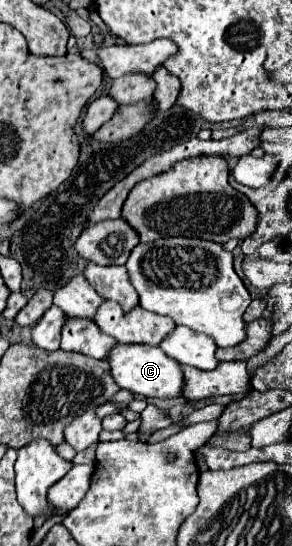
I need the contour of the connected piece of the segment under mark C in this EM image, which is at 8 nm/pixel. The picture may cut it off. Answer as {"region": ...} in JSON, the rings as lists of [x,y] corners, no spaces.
{"region":[[[116,343],[106,357],[110,373],[118,387],[144,397],[178,397],[182,393],[182,371],[178,361],[152,345],[120,345]]]}

